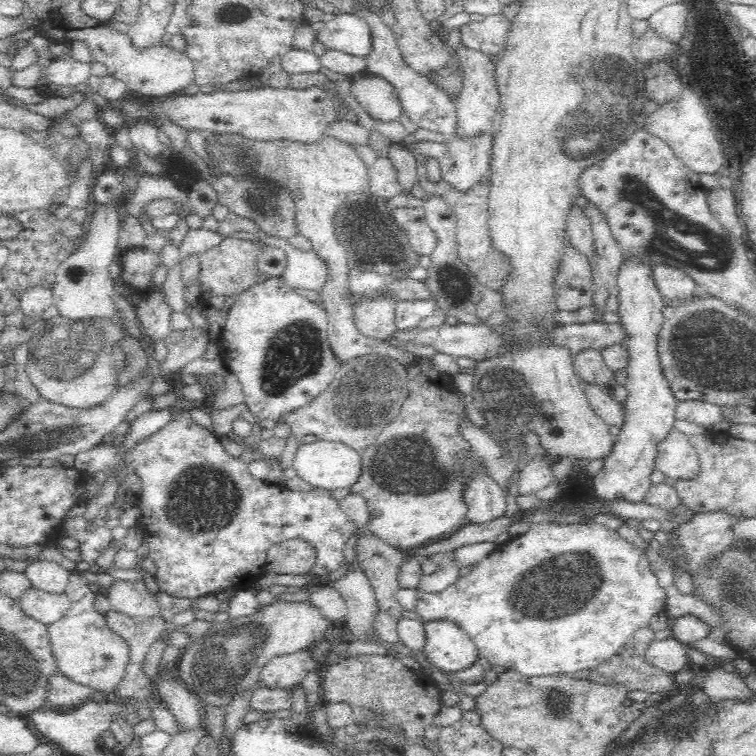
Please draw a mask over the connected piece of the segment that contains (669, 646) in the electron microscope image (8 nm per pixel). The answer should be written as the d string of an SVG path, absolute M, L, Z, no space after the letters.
M670 636L663 640L654 640L646 651L648 664L659 668L664 674L673 676L688 668L691 663L687 656L689 646Z

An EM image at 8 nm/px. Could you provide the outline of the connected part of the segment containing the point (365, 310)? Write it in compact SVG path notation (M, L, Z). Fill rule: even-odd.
M390 299L366 301L354 308L353 321L363 338L385 341L398 332L395 326L395 302Z

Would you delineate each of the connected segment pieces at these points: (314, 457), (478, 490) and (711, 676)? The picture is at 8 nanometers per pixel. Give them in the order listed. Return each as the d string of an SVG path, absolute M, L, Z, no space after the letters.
M318 439L313 443L305 443L297 448L293 468L300 479L308 482L315 489L322 491L350 488L362 476L362 460L360 452L344 443Z
M477 476L477 479L469 484L469 490L465 494L465 501L469 505L466 520L468 523L483 525L505 516L507 494L490 476Z
M710 668L704 672L699 686L700 692L711 700L724 700L724 698L739 698L748 696L751 690L744 685L743 677L729 672L726 668Z

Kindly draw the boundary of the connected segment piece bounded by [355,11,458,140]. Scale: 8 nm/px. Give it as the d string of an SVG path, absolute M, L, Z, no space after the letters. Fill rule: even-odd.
M356 11L355 15L365 18L373 25L374 48L365 60L366 67L370 72L375 75L382 75L394 85L394 88L398 91L401 110L410 118L410 122L418 129L440 133L449 140L458 137L458 117L455 101L426 79L422 73L416 72L409 66L402 56L402 51L392 29L384 25L378 15L372 15L368 11Z

